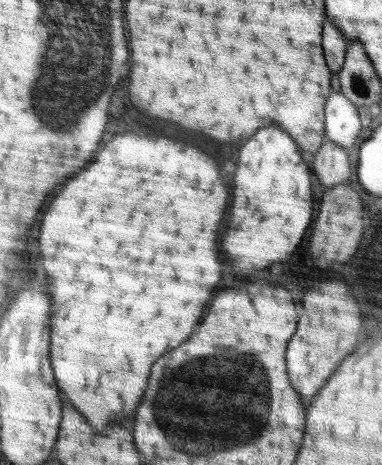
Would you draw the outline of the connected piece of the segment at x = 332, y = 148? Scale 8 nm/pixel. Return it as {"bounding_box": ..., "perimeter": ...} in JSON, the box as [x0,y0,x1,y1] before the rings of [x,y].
{"bounding_box":[312,139,350,188],"perimeter":[[[330,139],[315,155],[312,173],[318,178],[322,188],[332,188],[337,184],[346,184],[350,178],[350,155]]]}

